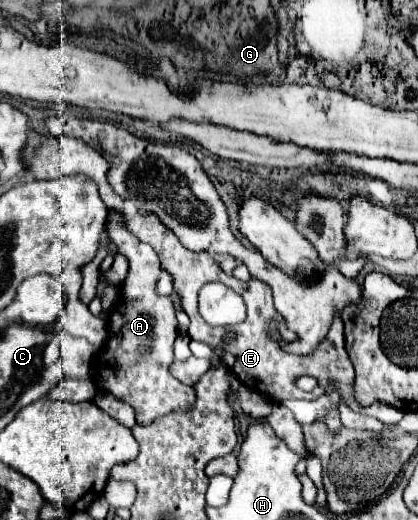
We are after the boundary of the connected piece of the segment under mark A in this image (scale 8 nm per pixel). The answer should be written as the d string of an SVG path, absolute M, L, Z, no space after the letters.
M110 211L106 223L118 251L128 257L129 271L120 287L118 305L108 315L110 343L116 343L116 347L110 369L112 375L106 377L104 389L118 401L128 403L136 411L138 423L152 423L156 415L164 415L176 407L190 407L194 401L194 387L188 387L170 375L178 321L170 297L158 297L154 293L154 285L162 272L156 251L124 229L124 217L118 211Z

